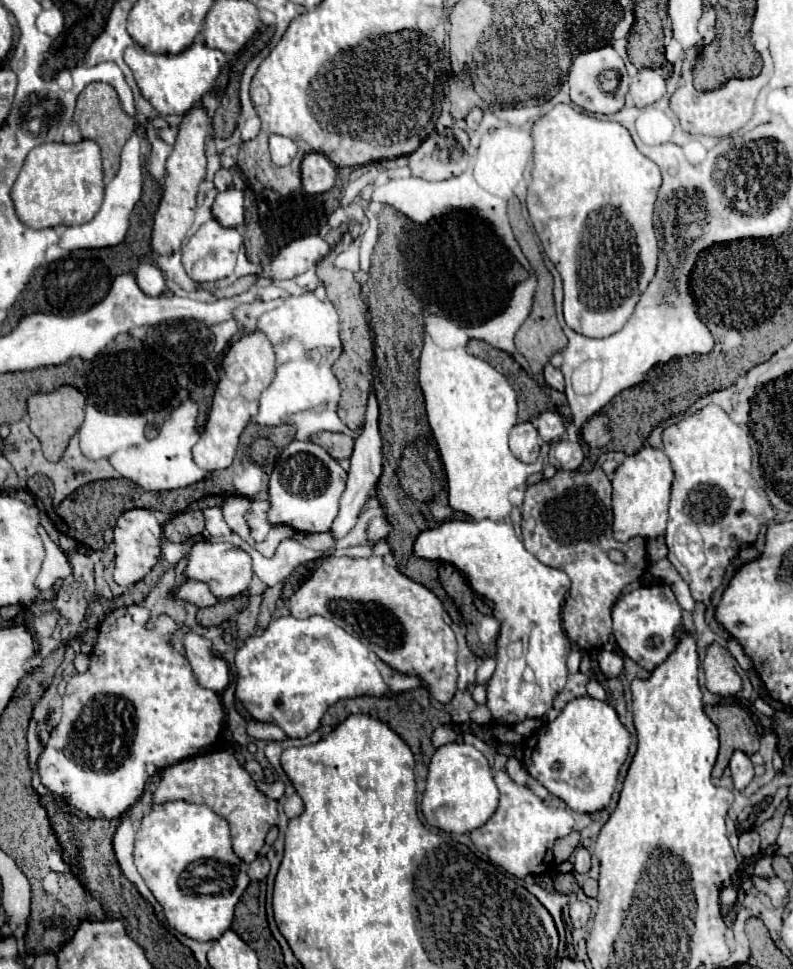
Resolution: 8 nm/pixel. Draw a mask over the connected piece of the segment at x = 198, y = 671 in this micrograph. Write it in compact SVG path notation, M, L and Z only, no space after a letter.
M195 630L183 634L185 656L203 688L221 692L229 684L229 670L223 658L211 652L211 642L199 636Z

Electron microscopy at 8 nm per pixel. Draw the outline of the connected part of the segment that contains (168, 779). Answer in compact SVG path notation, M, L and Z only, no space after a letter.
M227 750L195 756L191 760L183 760L165 768L161 782L151 796L151 804L155 806L167 800L203 804L213 812L219 812L219 816L223 816L231 828L231 844L235 848L235 854L247 864L257 858L259 850L265 844L265 834L271 826L277 824L277 802L259 792L249 772Z

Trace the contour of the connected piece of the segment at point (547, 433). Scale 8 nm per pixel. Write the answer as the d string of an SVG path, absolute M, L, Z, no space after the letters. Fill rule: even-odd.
M543 412L537 420L537 430L539 430L541 440L551 444L551 442L557 442L565 434L565 424L557 412Z

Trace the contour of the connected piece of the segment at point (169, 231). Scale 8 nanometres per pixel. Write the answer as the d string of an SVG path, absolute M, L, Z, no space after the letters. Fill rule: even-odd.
M203 106L191 108L181 122L177 144L173 146L173 152L167 160L167 180L165 180L165 192L159 202L159 208L155 212L155 224L153 224L153 236L151 236L151 248L155 254L169 256L173 252L179 252L181 242L187 234L187 230L193 224L195 216L195 196L199 190L199 184L205 178L205 136L209 134L209 116L203 110Z

